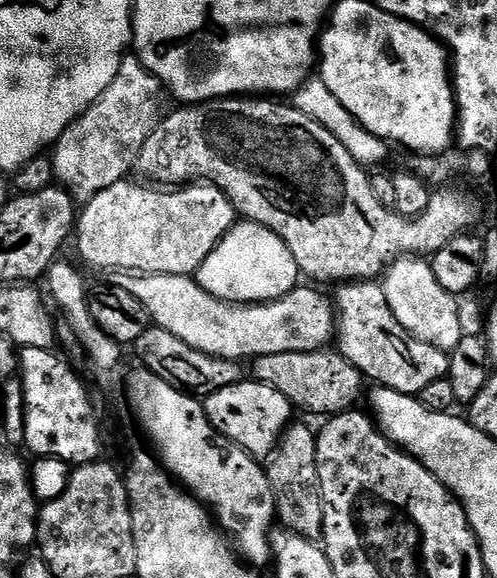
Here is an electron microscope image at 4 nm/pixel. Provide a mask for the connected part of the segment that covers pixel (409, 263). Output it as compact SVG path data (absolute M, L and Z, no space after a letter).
M408 256L394 261L386 269L381 283L389 310L393 310L393 318L397 318L397 322L401 322L401 326L405 326L413 338L429 342L429 346L437 346L448 354L457 346L457 342L461 342L465 328L459 317L460 301L451 296L449 290L441 286L441 282L437 282L426 259Z

